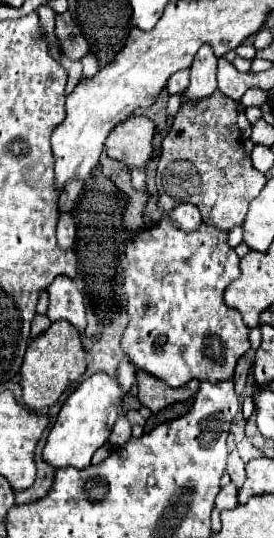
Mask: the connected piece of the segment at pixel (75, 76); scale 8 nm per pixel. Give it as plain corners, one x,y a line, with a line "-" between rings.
58,41
58,51
60,51
60,63
64,65
64,69
68,71
68,83
66,83
66,93
70,93
70,89
74,89
78,85
78,81
82,79
82,63
80,61
72,61
70,57
66,57
62,53
60,41

